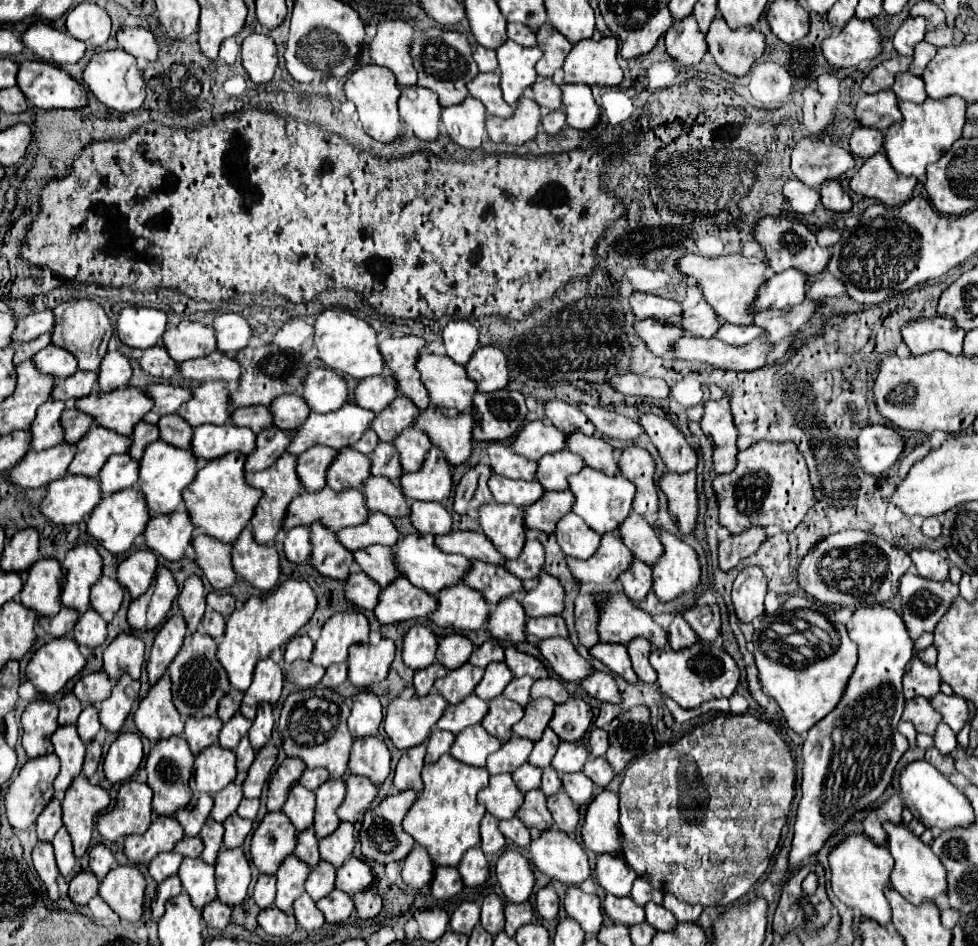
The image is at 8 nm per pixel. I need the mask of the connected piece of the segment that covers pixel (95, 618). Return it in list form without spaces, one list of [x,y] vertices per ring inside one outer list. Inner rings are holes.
[[[88,609],[84,615],[80,615],[72,637],[78,645],[86,645],[90,649],[96,649],[100,645],[104,645],[108,631],[106,631],[106,621],[92,609]]]

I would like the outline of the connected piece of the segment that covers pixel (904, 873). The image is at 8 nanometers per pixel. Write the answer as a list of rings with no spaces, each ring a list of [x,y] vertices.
[[[886,821],[884,829],[886,829],[886,835],[888,835],[886,845],[888,845],[888,849],[894,857],[894,869],[890,873],[892,887],[896,887],[896,891],[914,905],[922,903],[922,899],[936,901],[940,897],[946,897],[944,895],[944,891],[946,891],[946,869],[940,863],[940,859],[932,853],[932,849],[928,845],[924,845],[920,841],[920,837],[912,835],[902,823],[894,825],[894,823]]]

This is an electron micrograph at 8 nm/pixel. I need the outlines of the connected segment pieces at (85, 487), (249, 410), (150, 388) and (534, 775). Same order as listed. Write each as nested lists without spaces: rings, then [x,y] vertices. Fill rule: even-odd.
[[[66,475],[48,483],[46,497],[40,501],[40,513],[56,525],[72,525],[86,521],[100,499],[96,479]]]
[[[254,405],[254,407],[240,407],[230,413],[230,419],[238,427],[248,427],[254,433],[260,433],[264,427],[272,425],[272,415],[268,415],[268,407]]]
[[[146,385],[144,393],[154,401],[154,407],[144,415],[146,423],[158,423],[160,417],[174,413],[182,403],[192,397],[190,389],[174,385]]]
[[[524,763],[524,765],[520,767],[520,771],[512,773],[512,779],[514,779],[514,783],[520,787],[522,793],[528,793],[528,791],[532,791],[532,789],[540,789],[542,769],[536,769],[536,767],[532,767],[530,763]]]

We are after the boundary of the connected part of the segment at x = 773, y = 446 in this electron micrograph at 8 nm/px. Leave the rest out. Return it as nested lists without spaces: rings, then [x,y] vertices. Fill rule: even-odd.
[[[760,441],[744,451],[738,451],[736,469],[728,475],[714,477],[712,487],[718,503],[718,523],[732,535],[744,533],[750,527],[770,525],[776,525],[782,531],[792,531],[814,505],[808,467],[800,451],[790,441]]]

